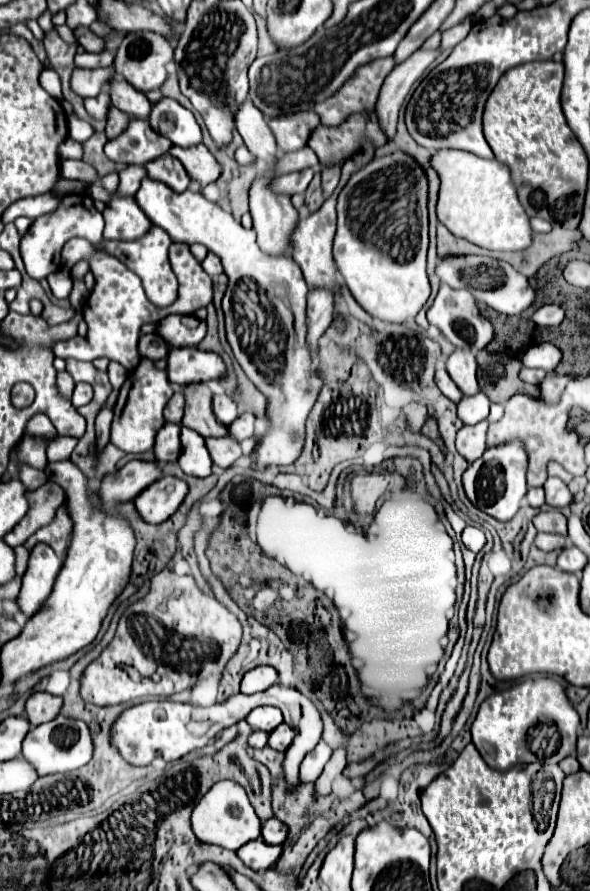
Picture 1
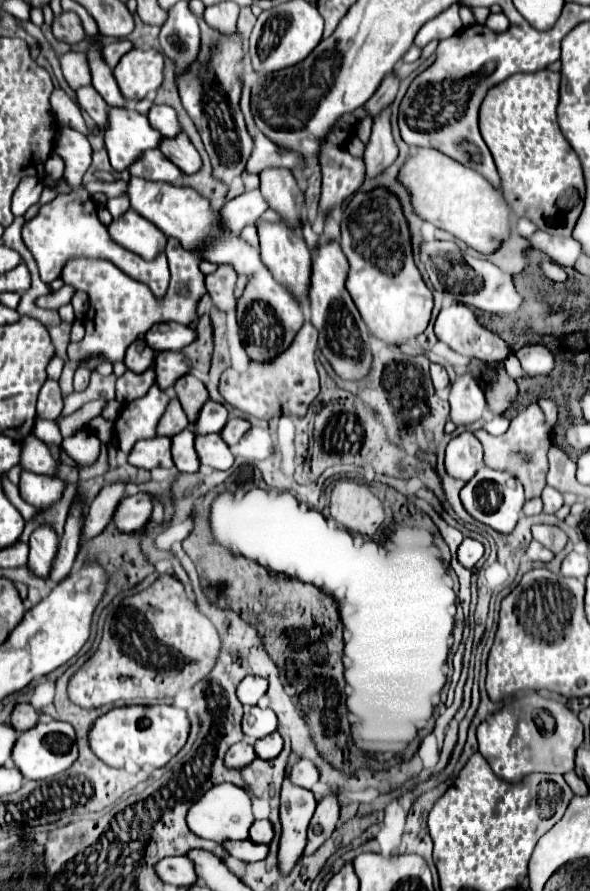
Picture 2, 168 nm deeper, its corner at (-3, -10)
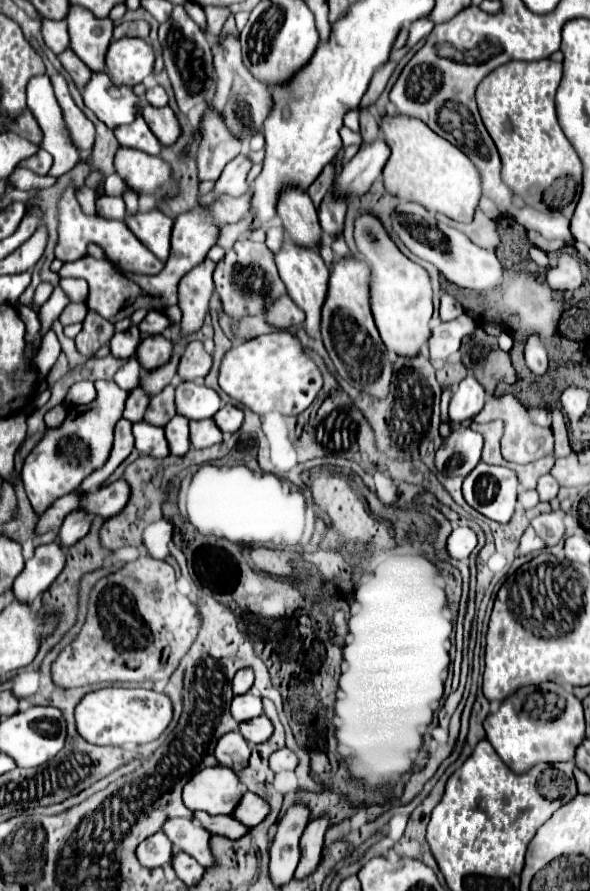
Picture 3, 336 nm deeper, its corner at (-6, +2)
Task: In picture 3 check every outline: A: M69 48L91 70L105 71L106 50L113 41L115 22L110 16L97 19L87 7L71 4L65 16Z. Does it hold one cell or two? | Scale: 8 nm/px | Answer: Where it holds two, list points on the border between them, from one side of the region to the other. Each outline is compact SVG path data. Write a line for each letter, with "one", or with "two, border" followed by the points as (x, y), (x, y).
A: one

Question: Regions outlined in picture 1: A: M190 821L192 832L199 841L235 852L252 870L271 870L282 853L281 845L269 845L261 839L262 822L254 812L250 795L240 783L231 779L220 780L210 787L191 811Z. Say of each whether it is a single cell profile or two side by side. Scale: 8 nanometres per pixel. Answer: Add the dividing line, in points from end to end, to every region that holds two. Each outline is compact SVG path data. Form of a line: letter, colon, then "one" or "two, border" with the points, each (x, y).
A: two, border (260, 838), (249, 840), (236, 852)

